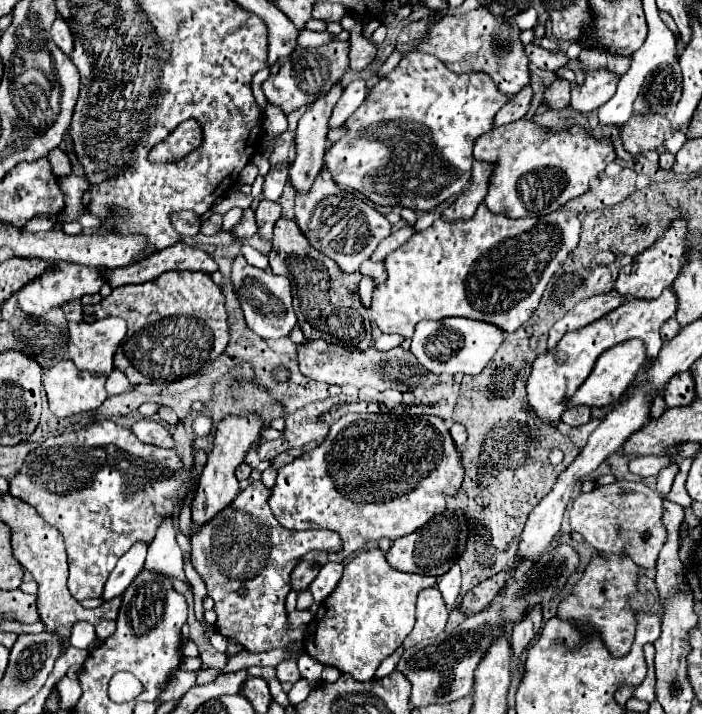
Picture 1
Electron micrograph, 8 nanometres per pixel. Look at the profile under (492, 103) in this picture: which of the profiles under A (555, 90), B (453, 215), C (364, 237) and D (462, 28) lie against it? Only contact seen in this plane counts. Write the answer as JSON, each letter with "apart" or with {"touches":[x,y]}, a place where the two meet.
{"A":"apart","B":{"touches":[470,179]},"C":{"touches":[338,185]},"D":{"touches":[460,72]}}

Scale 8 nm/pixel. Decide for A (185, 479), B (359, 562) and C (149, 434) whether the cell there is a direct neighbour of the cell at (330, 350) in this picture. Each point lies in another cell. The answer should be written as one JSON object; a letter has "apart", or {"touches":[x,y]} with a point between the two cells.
{"A":"apart","B":"apart","C":"apart"}

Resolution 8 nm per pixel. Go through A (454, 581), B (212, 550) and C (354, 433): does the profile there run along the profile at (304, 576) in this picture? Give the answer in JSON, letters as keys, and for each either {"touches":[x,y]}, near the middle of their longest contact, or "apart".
{"A":"apart","B":{"touches":[291,574]},"C":{"touches":[312,561]}}

